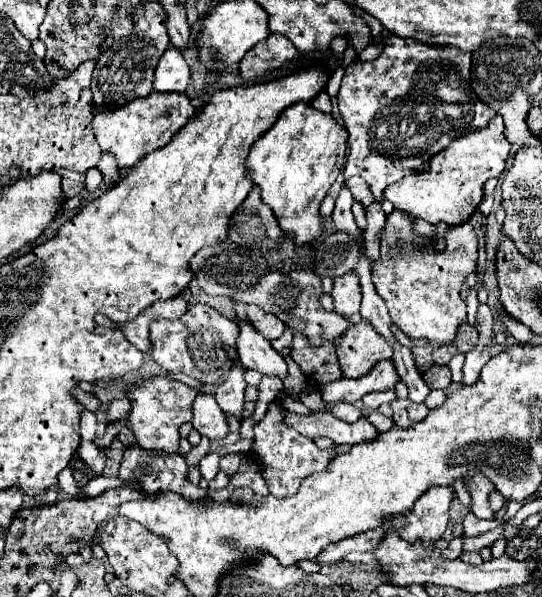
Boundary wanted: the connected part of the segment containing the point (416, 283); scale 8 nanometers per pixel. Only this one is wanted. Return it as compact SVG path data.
M394 210L386 218L383 238L381 238L381 258L373 266L373 284L381 294L389 308L389 316L393 324L399 326L409 338L423 338L427 342L437 344L453 344L457 330L467 322L467 306L461 298L461 290L465 286L465 278L477 270L477 234L471 222L463 222L459 226L449 228L447 232L447 248L443 252L435 252L431 240L419 238L413 234L413 220L405 218L405 214Z

